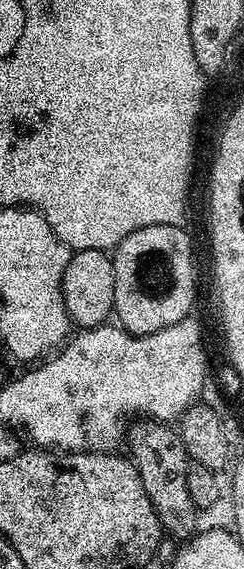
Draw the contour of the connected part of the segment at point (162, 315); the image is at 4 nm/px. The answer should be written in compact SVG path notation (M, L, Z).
M148 225L128 233L113 248L116 273L114 315L125 331L133 335L156 333L187 318L194 307L194 247L182 227Z

